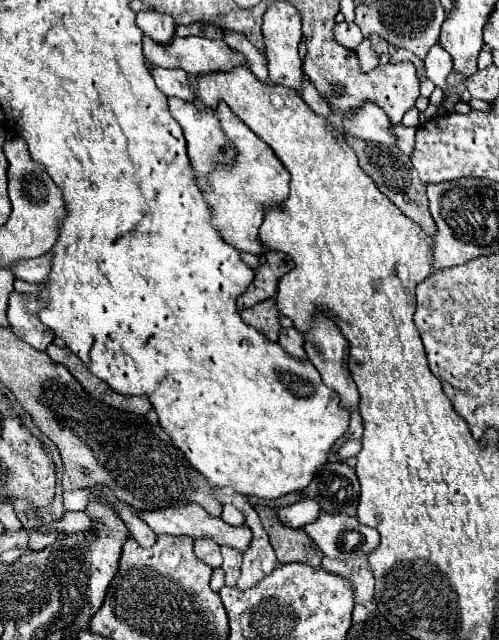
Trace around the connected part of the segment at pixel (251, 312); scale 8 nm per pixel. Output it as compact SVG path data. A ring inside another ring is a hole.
M266 299L262 303L256 303L254 307L248 307L240 311L240 317L252 325L258 333L266 335L270 341L278 339L280 333L280 311L274 299Z

